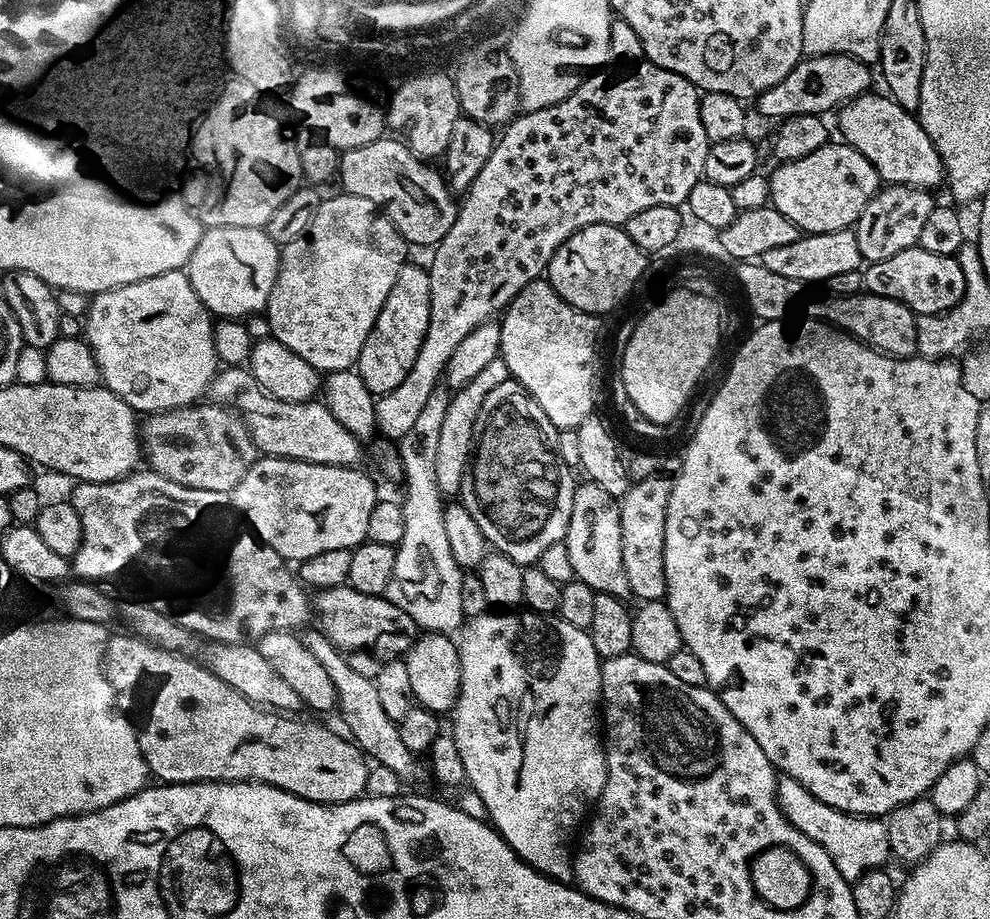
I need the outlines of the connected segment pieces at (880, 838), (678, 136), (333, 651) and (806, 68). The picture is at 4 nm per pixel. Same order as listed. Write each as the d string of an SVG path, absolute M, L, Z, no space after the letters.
M781 775L776 781L776 801L782 814L794 827L802 830L806 838L818 842L818 846L822 846L822 850L830 854L834 866L838 866L838 874L842 874L844 880L851 882L862 878L862 874L870 870L884 868L892 856L888 825L883 819L849 816L847 812L834 806L826 806L826 802L814 798L814 794L806 790L806 786L794 782L794 778L786 775Z
M636 62L631 66L620 66L617 72L608 72L609 70L597 70L581 80L579 86L574 89L570 95L566 98L562 98L562 102L554 102L554 106L546 106L542 110L534 110L533 112L523 111L520 115L517 115L514 119L510 120L507 126L503 129L504 133L499 133L494 150L490 154L490 158L486 162L486 166L482 166L482 170L478 170L478 174L474 178L474 182L463 193L464 201L459 201L456 209L456 217L454 218L454 226L450 226L450 230L446 230L446 234L442 237L439 244L435 245L434 251L436 252L432 256L432 265L427 265L426 271L430 278L430 322L428 323L428 329L426 330L426 338L422 338L422 346L418 350L418 358L414 358L414 366L410 370L410 374L406 374L404 381L398 385L394 390L377 395L376 401L376 426L379 435L385 440L391 440L393 442L399 442L403 436L410 430L410 426L414 426L414 422L418 419L418 414L422 414L422 406L426 406L426 398L430 398L430 394L437 384L441 381L444 373L444 368L450 362L450 354L454 354L454 349L458 346L458 342L462 342L462 338L466 338L466 334L470 334L479 324L486 323L487 320L493 319L497 314L503 313L504 309L508 307L508 303L523 290L531 280L541 279L545 275L550 258L558 250L558 246L562 246L562 242L566 242L566 238L570 238L570 234L574 234L578 230L582 230L586 226L594 226L595 224L615 224L617 226L623 226L630 218L634 218L634 214L639 214L642 210L650 210L650 206L670 206L671 208L683 205L688 199L690 190L694 190L694 186L703 177L704 167L706 166L706 154L708 153L709 140L706 138L706 130L702 130L702 118L698 118L698 106L700 105L701 93L690 83L686 78L682 78L678 74L674 74L670 70L662 70L662 66L657 64L649 64L647 62Z
M319 630L307 632L303 633L302 639L310 650L310 654L314 654L318 662L322 662L322 666L325 667L330 677L330 682L334 682L338 712L339 715L344 715L344 724L348 727L347 735L359 744L365 755L375 761L379 767L389 768L401 778L408 778L408 775L416 768L417 757L402 742L401 725L386 715L386 709L382 707L378 699L378 686L375 679L351 669L349 663L341 655L340 649L326 639L323 632Z
M846 54L804 56L794 66L794 70L790 70L790 74L782 78L782 82L770 86L770 90L756 97L754 107L758 115L769 116L772 122L798 114L824 116L831 108L839 109L869 91L873 87L872 76L874 80L874 72L869 65Z

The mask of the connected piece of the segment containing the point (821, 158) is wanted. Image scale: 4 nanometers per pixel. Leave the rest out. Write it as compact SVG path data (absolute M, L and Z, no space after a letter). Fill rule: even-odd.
M829 142L814 150L814 154L806 154L806 158L780 162L775 167L768 176L771 207L786 214L804 234L852 228L862 210L866 210L866 202L882 187L880 175L872 163L843 142Z

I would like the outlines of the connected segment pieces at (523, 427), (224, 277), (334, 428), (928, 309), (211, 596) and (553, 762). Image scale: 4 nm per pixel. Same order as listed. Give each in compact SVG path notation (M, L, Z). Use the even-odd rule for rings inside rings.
M508 379L490 390L476 419L476 437L472 440L472 458L468 475L460 484L459 503L470 510L484 537L495 551L521 566L535 565L547 547L561 543L568 535L570 510L574 506L574 490L578 483L572 477L573 469L559 459L556 452L544 441L544 432L553 431L550 418L542 414L542 406L517 380Z
M205 227L188 259L186 275L190 286L194 286L194 294L213 317L252 318L268 307L280 265L280 249L281 245L272 241L263 228Z
M221 367L211 382L210 396L215 403L231 408L244 421L245 426L250 430L250 438L254 442L257 453L301 460L302 462L325 464L326 466L351 468L361 463L361 441L357 440L354 434L350 434L350 430L346 430L346 426L342 426L342 422L338 422L338 418L334 418L334 414L328 409L327 404L316 398L303 400L302 402L282 402L268 392L264 392L262 386L258 386L256 379L248 373L247 367Z
M919 246L902 250L894 254L894 258L882 258L882 262L868 264L863 273L865 293L894 298L916 313L917 317L944 315L958 306L966 288L962 266L956 256L930 254L930 250L922 250Z
M137 470L128 473L121 480L110 482L80 482L75 485L70 503L82 522L82 538L76 553L70 558L70 568L82 581L103 582L102 580L121 580L128 588L137 588L139 595L151 598L156 607L164 613L165 617L177 620L188 632L197 632L205 636L205 641L222 640L227 644L239 644L241 642L256 642L261 636L271 632L286 632L289 630L300 630L305 627L304 623L310 616L310 596L302 587L301 581L297 579L283 556L279 556L270 546L261 544L255 535L242 523L241 517L230 503L227 492L215 492L214 490L194 490L190 486L182 486L178 482L170 482L165 476L159 476L151 470Z
M492 610L485 615L471 617L463 625L464 644L462 640L459 645L462 682L460 683L460 693L456 699L454 715L451 717L453 720L450 735L457 742L462 764L465 767L467 783L478 794L478 798L482 798L482 802L486 802L488 820L492 827L500 833L500 837L527 864L534 866L551 880L568 882L573 879L574 837L577 835L582 821L589 815L590 806L595 805L596 799L602 794L602 786L606 786L608 758L606 745L602 739L602 697L600 695L602 658L598 654L598 650L594 650L594 642L585 629L571 625L570 622L561 618L554 620L552 621L552 618L547 615L531 610L524 610L521 616L516 613L516 610Z

